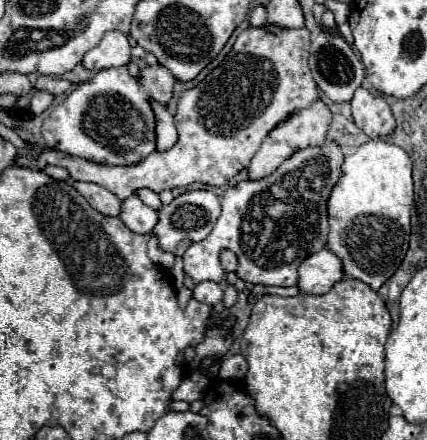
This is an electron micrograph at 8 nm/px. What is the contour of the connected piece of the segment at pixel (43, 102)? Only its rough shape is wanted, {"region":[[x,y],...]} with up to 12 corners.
{"region":[[37,91],[31,99],[31,111],[43,113],[51,103],[53,95]]}

